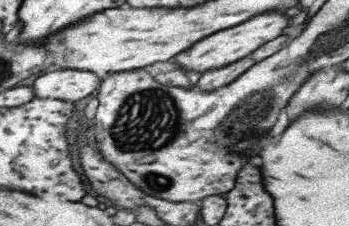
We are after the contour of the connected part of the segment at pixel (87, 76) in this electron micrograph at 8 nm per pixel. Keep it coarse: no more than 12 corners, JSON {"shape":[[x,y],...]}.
{"shape":[[92,71],[39,76],[35,98],[74,102],[99,89]]}

